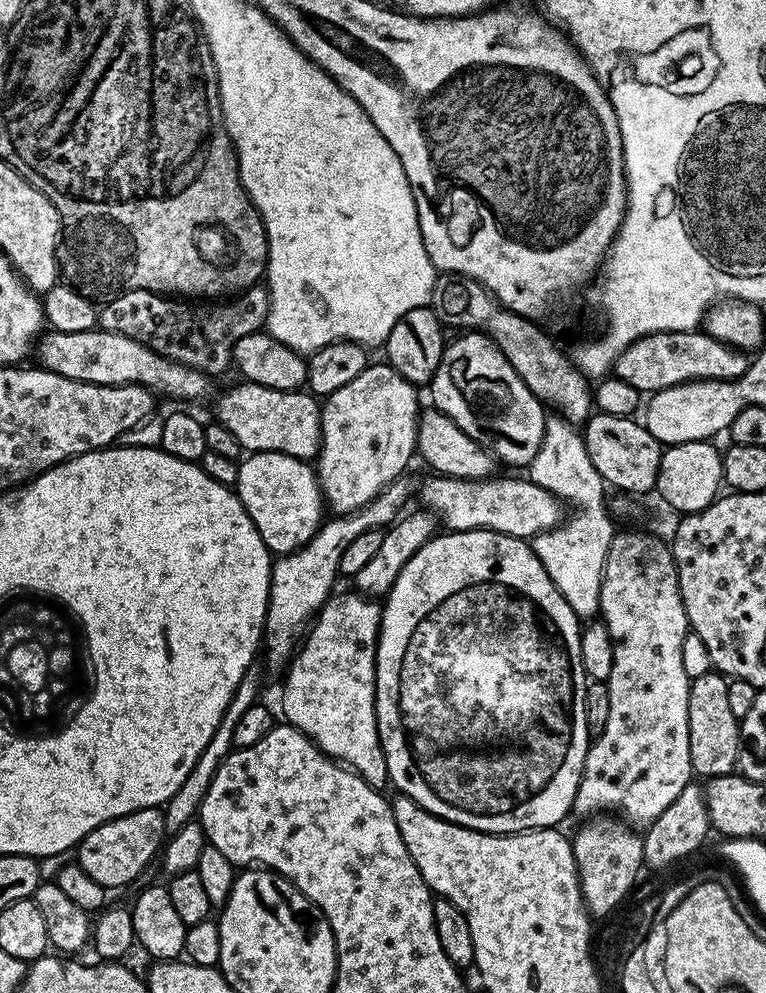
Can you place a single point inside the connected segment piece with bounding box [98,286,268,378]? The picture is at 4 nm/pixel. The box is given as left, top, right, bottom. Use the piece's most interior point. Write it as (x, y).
(202, 335)

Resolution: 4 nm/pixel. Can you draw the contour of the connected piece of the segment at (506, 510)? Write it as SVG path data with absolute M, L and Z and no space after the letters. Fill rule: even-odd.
M439 474L429 475L429 480L424 485L419 485L418 500L427 511L438 517L439 523L449 532L473 532L475 528L485 528L491 532L501 532L507 536L516 536L519 540L527 541L533 536L539 536L541 532L549 532L557 524L565 519L560 497L555 496L550 490L538 486L532 480L516 476L504 476L501 480L489 478L486 480L463 480L453 476Z

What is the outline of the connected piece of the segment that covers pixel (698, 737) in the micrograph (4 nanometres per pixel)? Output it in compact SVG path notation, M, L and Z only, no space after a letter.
M713 670L690 681L688 686L688 721L690 722L690 762L697 777L730 776L740 762L740 720L732 709L729 681Z

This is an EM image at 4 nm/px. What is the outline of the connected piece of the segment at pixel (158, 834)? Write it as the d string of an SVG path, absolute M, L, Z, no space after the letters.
M143 808L90 830L90 834L80 840L74 855L82 870L86 870L94 882L101 884L105 890L112 890L138 879L144 867L157 859L165 840L163 811L160 808Z

